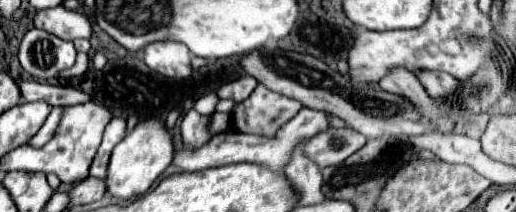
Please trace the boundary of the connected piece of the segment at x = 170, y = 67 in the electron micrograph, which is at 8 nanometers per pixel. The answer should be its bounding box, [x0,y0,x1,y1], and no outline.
[143,41,193,79]

